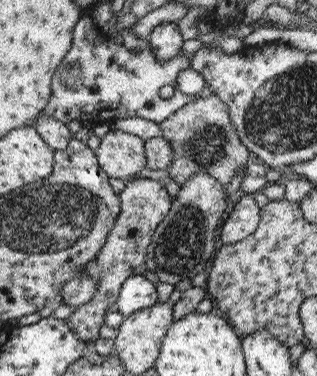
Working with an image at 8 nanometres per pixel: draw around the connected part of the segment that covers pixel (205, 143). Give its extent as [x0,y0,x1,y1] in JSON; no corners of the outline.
[158,94,249,187]

